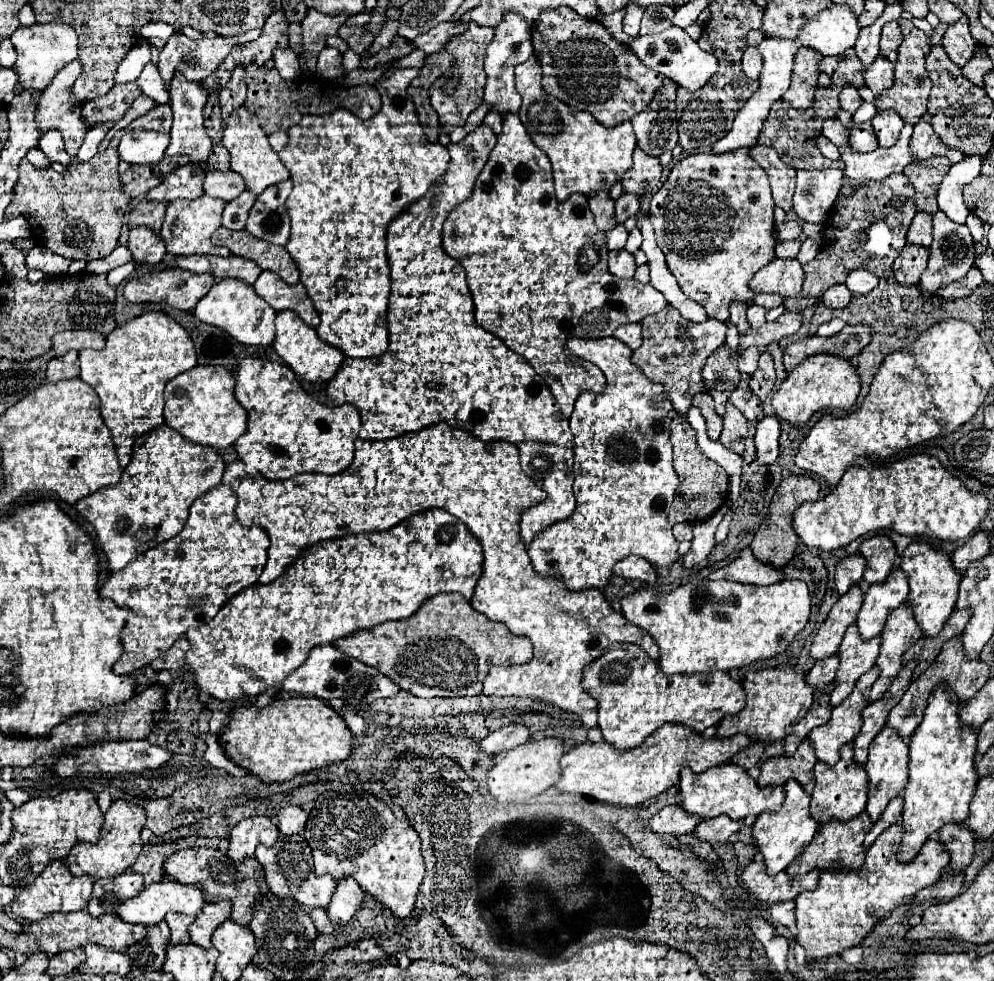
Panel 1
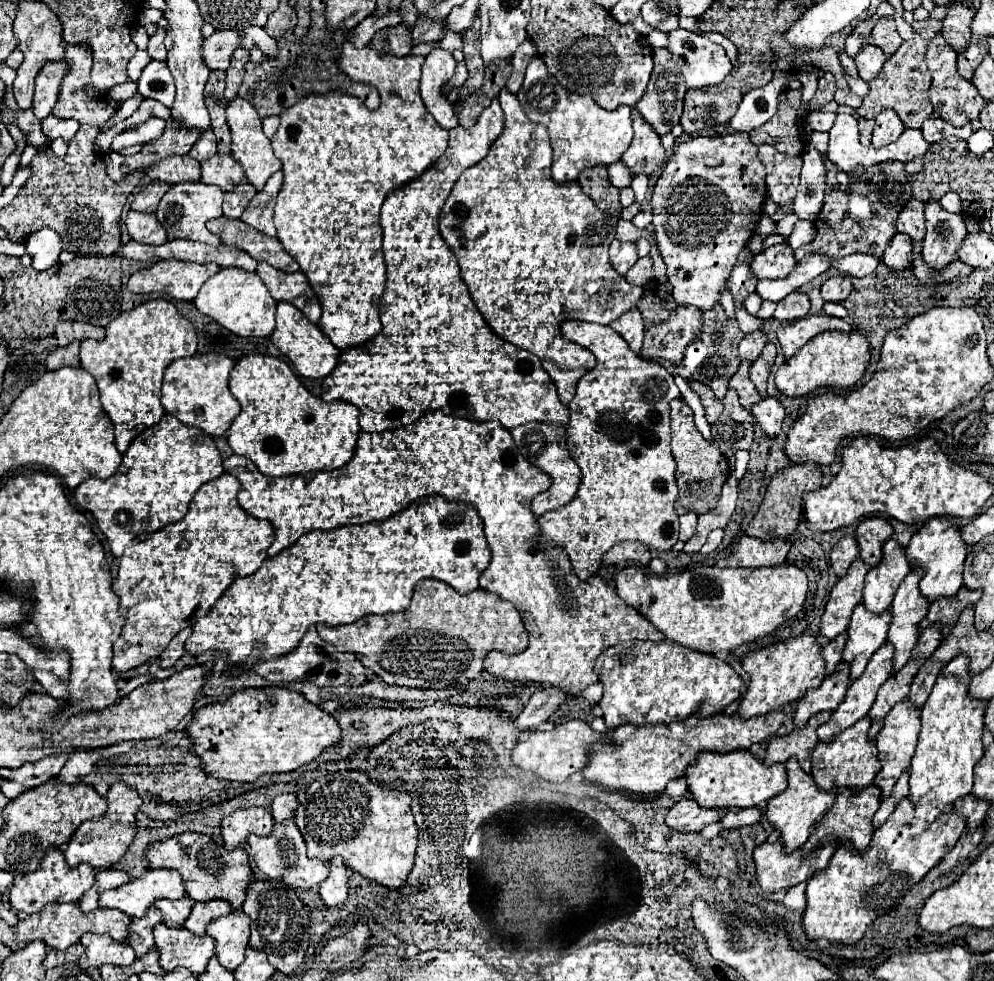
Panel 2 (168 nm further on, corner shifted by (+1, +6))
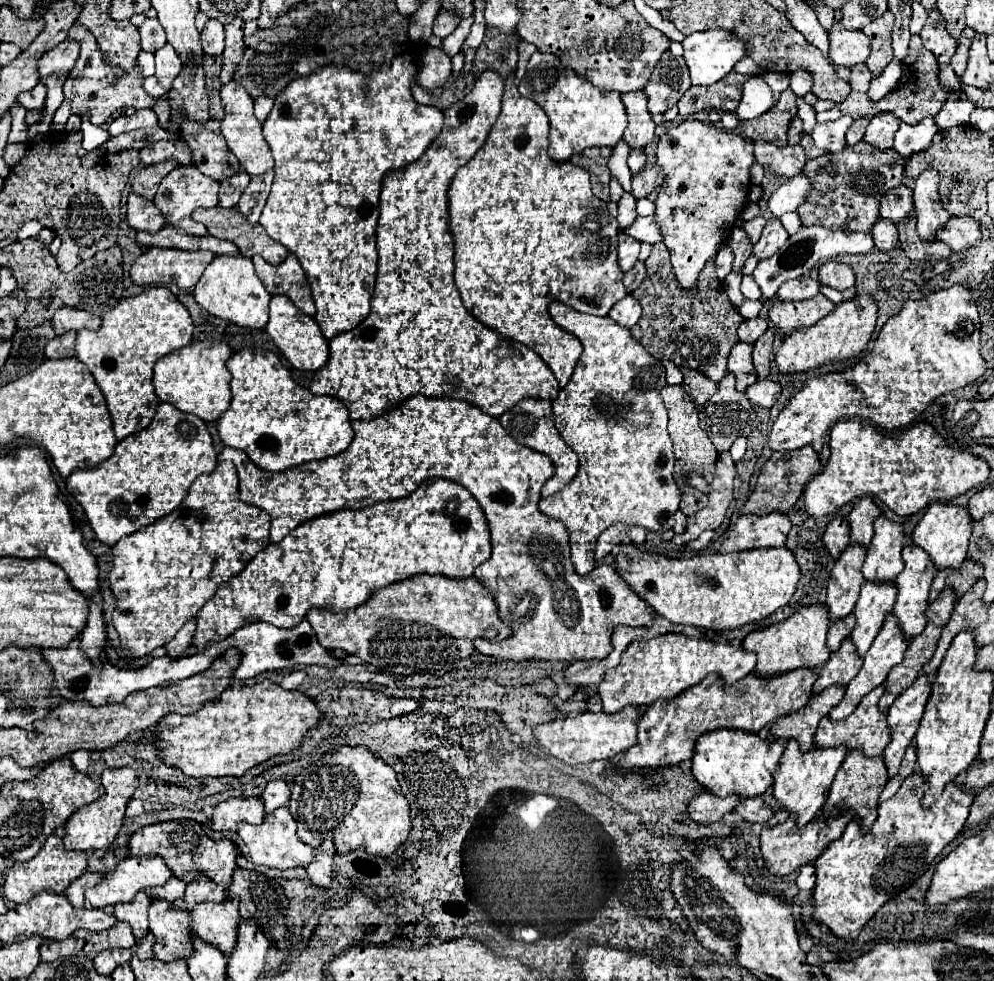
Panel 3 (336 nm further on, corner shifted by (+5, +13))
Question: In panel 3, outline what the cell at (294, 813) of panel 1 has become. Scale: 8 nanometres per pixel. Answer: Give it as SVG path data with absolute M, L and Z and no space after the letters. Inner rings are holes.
M280 779L270 781L266 785L264 793L262 793L262 801L264 801L266 813L272 813L274 809L288 805L288 801L290 801L290 787L284 781L280 781Z

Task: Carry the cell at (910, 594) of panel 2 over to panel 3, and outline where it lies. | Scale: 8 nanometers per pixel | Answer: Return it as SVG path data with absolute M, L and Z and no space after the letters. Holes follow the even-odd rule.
M906 545L902 557L904 571L894 581L898 587L894 615L900 619L900 627L906 637L914 639L926 627L928 593L936 569L930 565L930 557L926 557L926 553L922 553L916 545Z

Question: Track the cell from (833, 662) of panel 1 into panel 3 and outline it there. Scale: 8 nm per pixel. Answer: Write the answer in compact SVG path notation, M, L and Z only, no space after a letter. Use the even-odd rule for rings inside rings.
M850 613L848 617L842 617L842 621L832 621L830 629L828 629L828 647L830 651L836 651L840 647L840 643L852 633L856 625L856 617L854 613Z

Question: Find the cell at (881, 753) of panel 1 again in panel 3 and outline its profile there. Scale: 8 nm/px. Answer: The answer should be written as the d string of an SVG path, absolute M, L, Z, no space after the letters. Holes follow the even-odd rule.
M920 675L910 689L906 689L888 711L888 727L892 731L892 741L884 749L884 759L888 767L888 775L894 777L898 773L900 761L904 757L906 747L916 735L918 723L922 719L924 707L930 697L930 681L926 675Z

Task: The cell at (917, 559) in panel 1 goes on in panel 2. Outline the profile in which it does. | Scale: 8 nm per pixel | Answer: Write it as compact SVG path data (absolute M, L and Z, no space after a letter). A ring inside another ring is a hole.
M934 518L926 522L906 546L906 558L912 570L922 570L920 592L926 600L936 602L940 598L952 598L962 588L962 568L966 560L966 544L954 524L944 518Z

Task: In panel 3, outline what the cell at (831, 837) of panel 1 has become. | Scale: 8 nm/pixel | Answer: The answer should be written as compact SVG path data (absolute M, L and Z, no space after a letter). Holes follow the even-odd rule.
M852 749L848 753L846 761L842 763L840 771L836 773L828 801L822 807L822 813L832 813L828 809L854 809L856 817L862 819L862 833L868 833L878 817L878 797L880 797L886 783L888 783L888 773L886 773L886 765L882 761L882 755L880 757L864 757L862 749L860 751Z

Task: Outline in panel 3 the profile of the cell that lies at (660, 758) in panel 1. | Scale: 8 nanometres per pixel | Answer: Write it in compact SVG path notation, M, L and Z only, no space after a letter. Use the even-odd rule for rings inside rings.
M808 667L772 677L760 677L758 673L750 673L734 685L726 685L718 675L708 675L704 681L682 691L678 697L652 703L638 721L638 745L624 751L618 763L620 767L630 769L676 765L692 759L696 739L702 733L710 733L722 727L758 733L768 723L802 709L812 695L812 685L816 679L816 673Z

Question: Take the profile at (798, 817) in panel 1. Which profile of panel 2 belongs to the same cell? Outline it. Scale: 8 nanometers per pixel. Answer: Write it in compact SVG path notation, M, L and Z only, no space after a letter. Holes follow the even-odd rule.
M790 758L786 762L786 770L788 770L788 790L784 790L782 794L774 796L768 806L766 806L766 818L770 820L770 824L774 826L776 832L780 832L780 840L782 840L782 850L786 850L786 854L798 850L814 832L816 824L822 820L824 812L830 810L836 794L834 792L822 792L816 788L814 778L810 774L806 774L796 758Z

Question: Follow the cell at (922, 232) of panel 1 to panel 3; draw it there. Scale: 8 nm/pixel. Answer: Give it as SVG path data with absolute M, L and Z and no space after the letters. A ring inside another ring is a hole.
M898 185L898 187L890 189L890 193L886 193L880 199L880 217L890 219L894 223L906 219L912 209L914 209L912 189L906 185Z

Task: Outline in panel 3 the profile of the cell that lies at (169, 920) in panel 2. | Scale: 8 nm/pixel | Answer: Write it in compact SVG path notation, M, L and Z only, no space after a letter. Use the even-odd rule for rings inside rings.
M170 877L170 881L166 881L164 885L158 885L158 887L146 887L146 895L152 897L152 899L166 899L168 903L180 899L184 895L184 887L186 883L182 879L176 879L176 877Z

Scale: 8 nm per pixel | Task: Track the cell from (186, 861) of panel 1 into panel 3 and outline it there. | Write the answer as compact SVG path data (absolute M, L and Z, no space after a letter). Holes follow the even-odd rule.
M162 821L162 823L154 823L154 825L146 825L142 829L136 829L130 835L128 841L128 849L132 855L160 855L168 869L172 871L174 877L190 883L198 877L198 871L206 877L210 877L212 881L220 883L224 889L228 889L230 881L232 881L232 873L236 869L236 845L230 839L210 839L202 825L196 821Z

